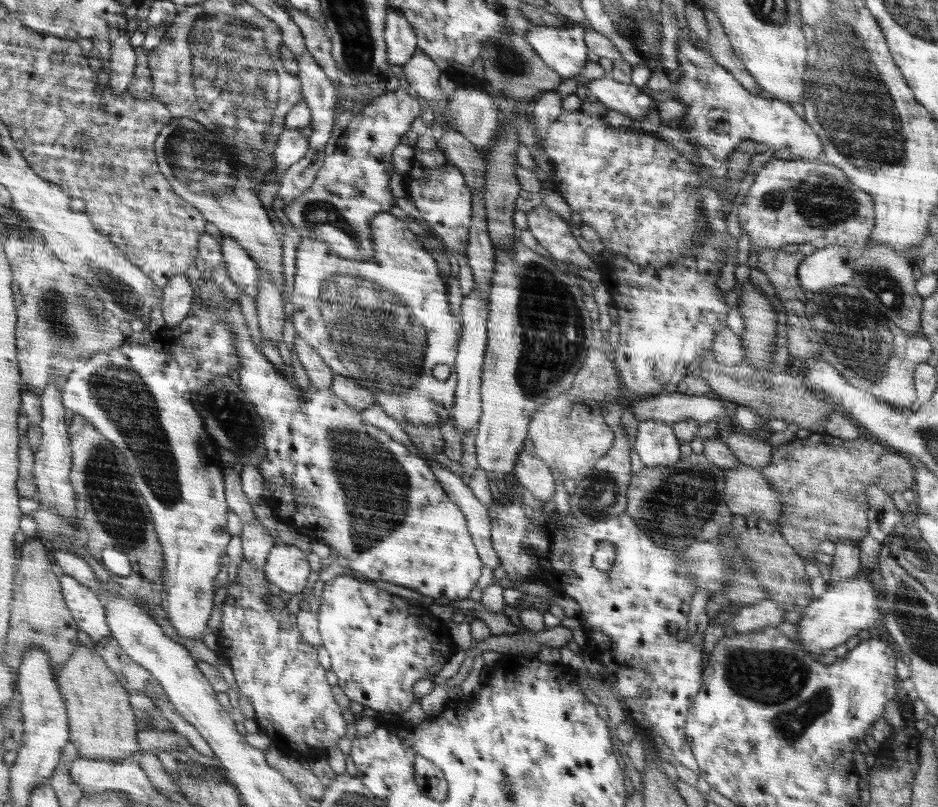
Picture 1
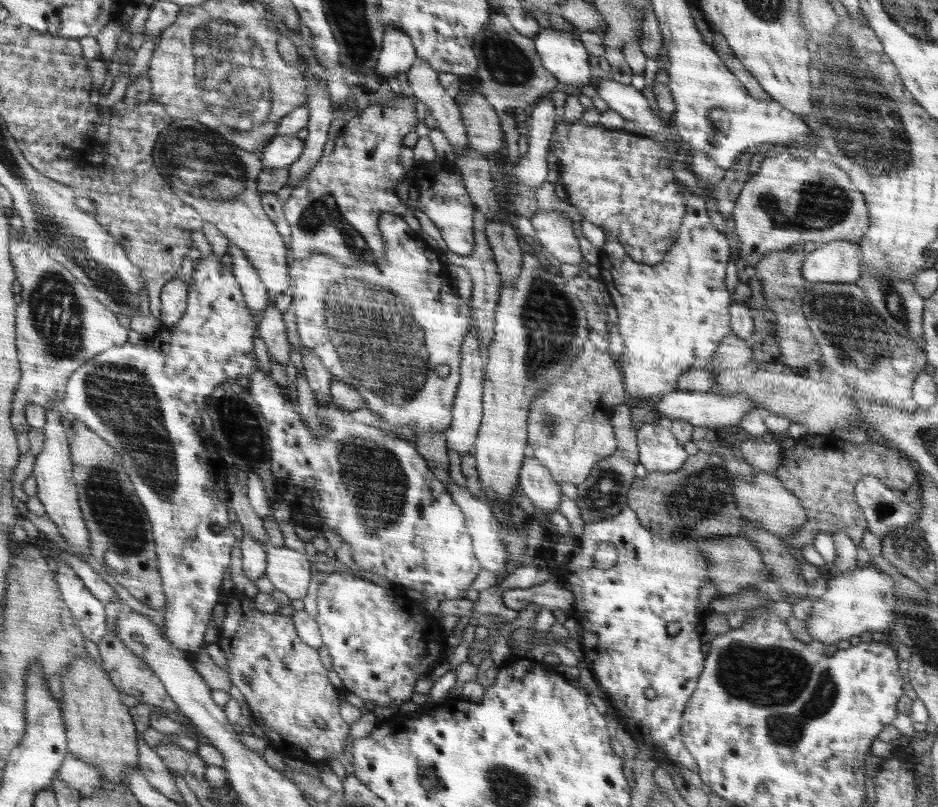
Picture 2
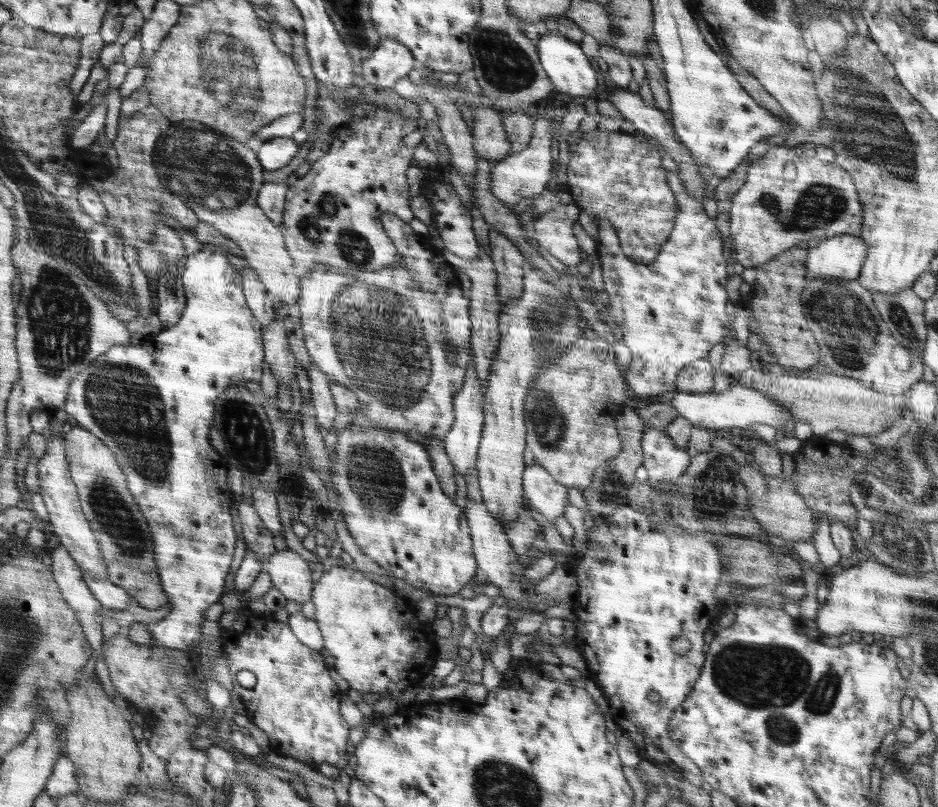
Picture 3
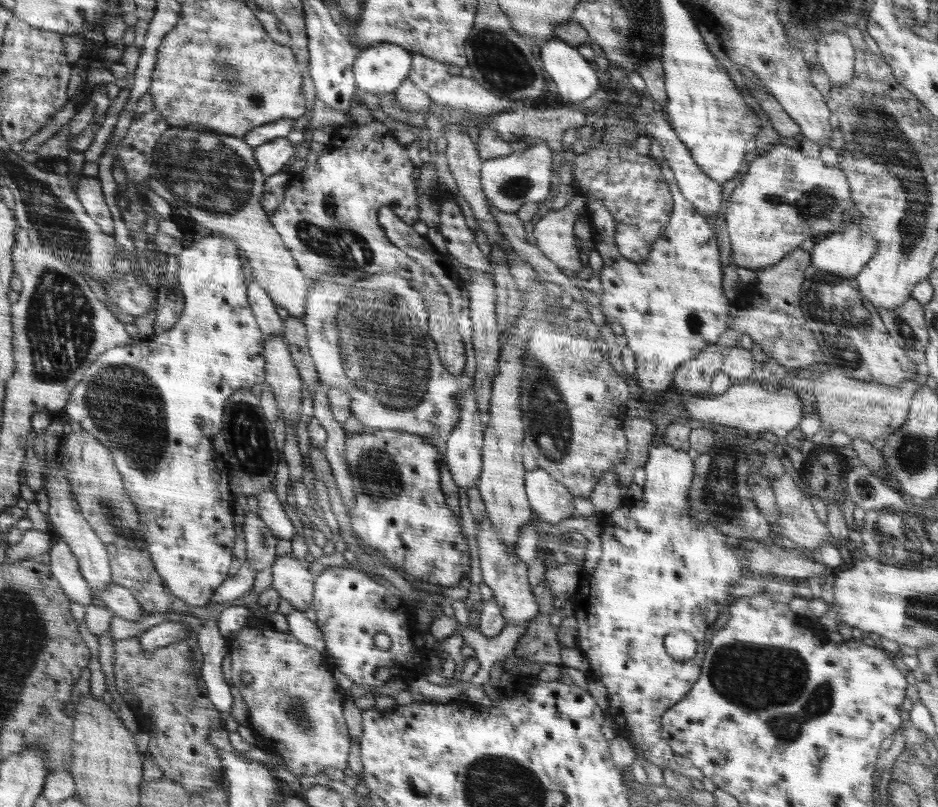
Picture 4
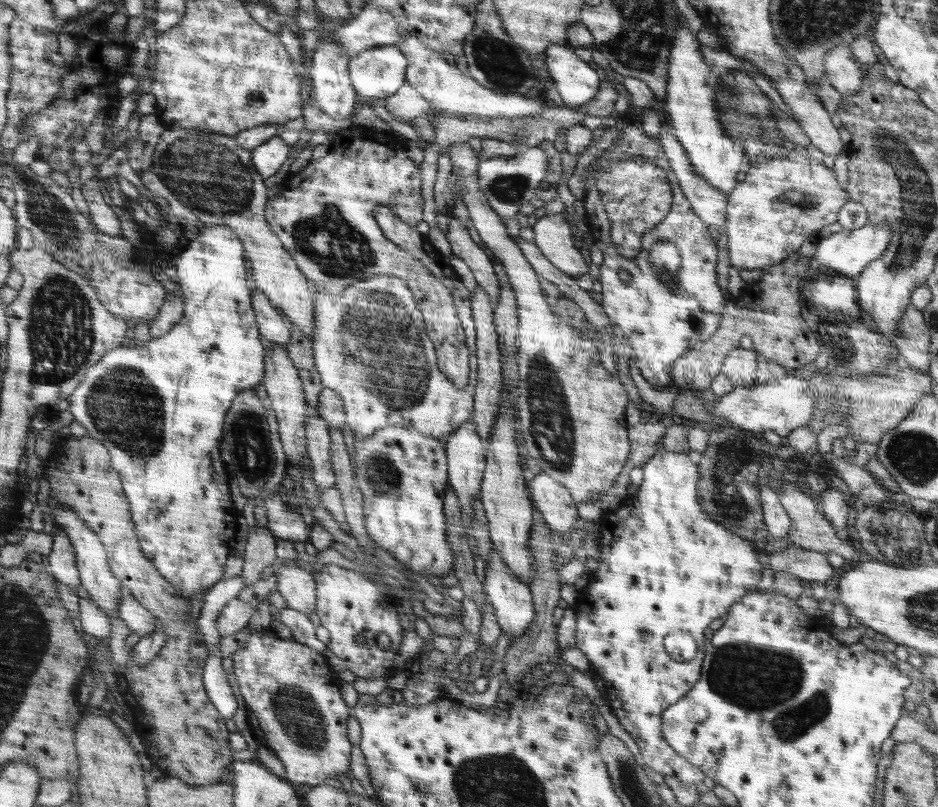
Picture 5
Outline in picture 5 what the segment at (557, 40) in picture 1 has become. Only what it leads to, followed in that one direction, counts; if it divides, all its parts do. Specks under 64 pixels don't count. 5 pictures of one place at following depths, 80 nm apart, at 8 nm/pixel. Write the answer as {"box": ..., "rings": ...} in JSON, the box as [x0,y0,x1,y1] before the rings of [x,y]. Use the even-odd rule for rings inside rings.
{"box":[545,45,602,122],"rings":[[[552,45],[546,52],[545,65],[550,80],[556,86],[564,106],[578,112],[580,122],[587,117],[582,106],[590,104],[599,92],[602,81],[596,70],[591,68],[573,51],[564,45]]]}

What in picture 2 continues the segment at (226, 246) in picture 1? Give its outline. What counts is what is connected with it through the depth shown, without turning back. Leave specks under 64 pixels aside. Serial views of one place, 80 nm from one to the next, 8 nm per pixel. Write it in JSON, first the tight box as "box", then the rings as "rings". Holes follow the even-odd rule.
{"box":[227,243,271,318],"rings":[[[230,243],[227,251],[232,258],[233,273],[244,291],[244,298],[247,298],[248,306],[251,306],[261,318],[261,312],[271,303],[271,293],[260,280],[256,268],[242,249]]]}

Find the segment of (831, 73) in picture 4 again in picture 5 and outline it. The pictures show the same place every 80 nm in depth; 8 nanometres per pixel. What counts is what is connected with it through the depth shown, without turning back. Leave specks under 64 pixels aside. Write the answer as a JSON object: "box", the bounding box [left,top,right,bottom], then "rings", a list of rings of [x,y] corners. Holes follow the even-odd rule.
{"box":[826,43,862,97],"rings":[[[838,43],[826,60],[826,75],[829,83],[840,92],[842,97],[854,94],[862,82],[862,65],[848,45]]]}

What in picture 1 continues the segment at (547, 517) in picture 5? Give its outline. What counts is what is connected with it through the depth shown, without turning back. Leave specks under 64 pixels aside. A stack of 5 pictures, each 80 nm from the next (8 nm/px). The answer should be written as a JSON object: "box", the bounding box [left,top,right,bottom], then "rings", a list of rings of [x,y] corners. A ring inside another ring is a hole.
{"box":[515,450,555,504],"rings":[[[521,450],[515,464],[515,478],[544,504],[554,496],[555,478],[548,465],[534,450]]]}

